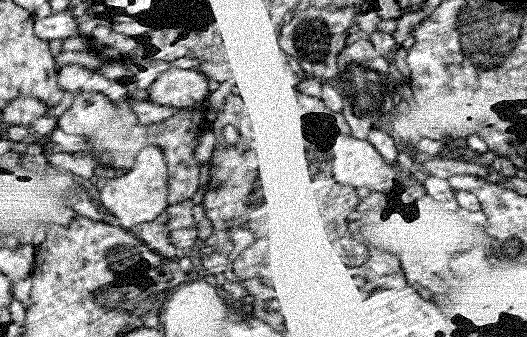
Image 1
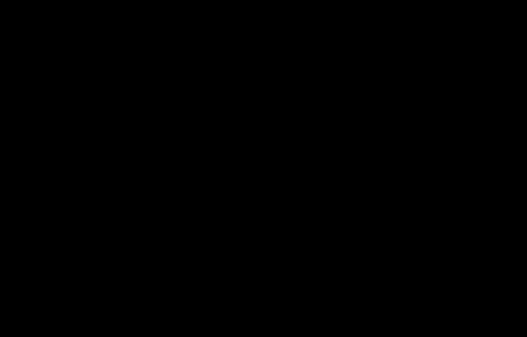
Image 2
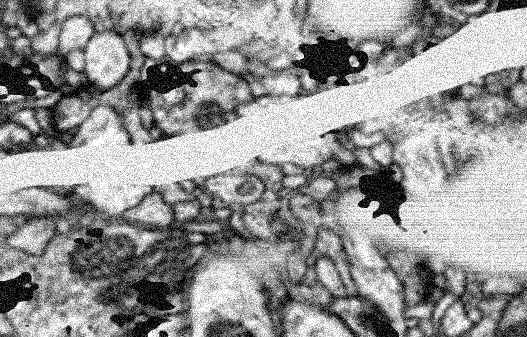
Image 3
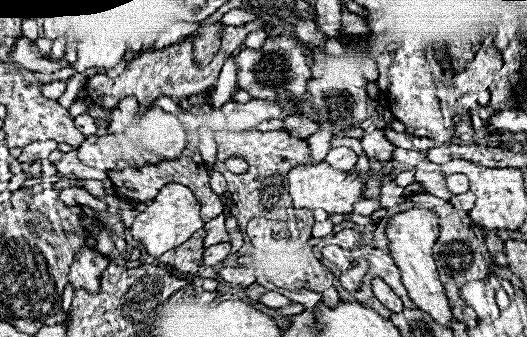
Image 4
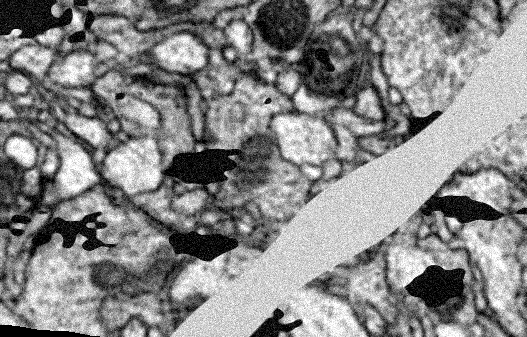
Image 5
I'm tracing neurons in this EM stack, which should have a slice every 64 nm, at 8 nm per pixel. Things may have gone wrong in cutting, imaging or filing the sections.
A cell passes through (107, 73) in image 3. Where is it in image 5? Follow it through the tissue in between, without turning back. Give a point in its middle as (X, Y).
(184, 53)

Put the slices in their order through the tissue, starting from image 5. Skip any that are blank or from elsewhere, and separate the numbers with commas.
5, 1, 4, 3

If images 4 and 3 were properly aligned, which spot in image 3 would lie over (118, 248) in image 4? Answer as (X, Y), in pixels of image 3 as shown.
(59, 216)

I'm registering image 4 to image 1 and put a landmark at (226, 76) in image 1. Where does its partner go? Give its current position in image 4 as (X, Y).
(203, 110)

